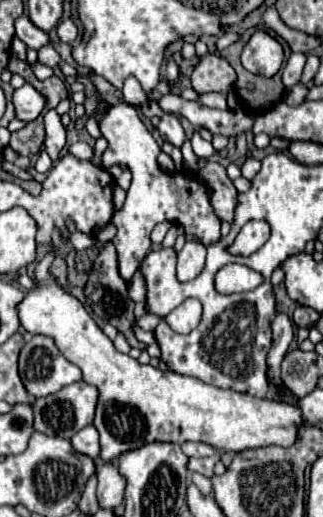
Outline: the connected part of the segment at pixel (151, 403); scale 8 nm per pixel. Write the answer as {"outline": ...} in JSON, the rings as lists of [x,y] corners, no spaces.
{"outline":[[[49,252],[36,264],[34,268],[34,288],[30,288],[24,298],[18,302],[16,310],[20,316],[20,324],[30,334],[42,334],[50,336],[58,350],[74,362],[82,370],[82,380],[86,384],[94,384],[100,392],[98,404],[96,404],[96,424],[94,428],[100,434],[100,458],[104,462],[118,460],[120,454],[142,448],[144,444],[152,442],[204,442],[214,448],[226,450],[226,452],[242,452],[248,448],[260,448],[260,446],[292,446],[294,438],[298,436],[298,428],[302,426],[302,416],[298,414],[298,408],[288,402],[278,400],[266,400],[266,398],[254,398],[250,394],[242,394],[236,390],[224,390],[212,384],[206,384],[192,376],[182,376],[172,370],[160,370],[150,364],[140,364],[138,360],[130,358],[128,354],[122,354],[114,348],[112,340],[98,328],[94,318],[86,312],[84,304],[66,292],[60,282],[50,274],[52,264],[57,253]]]}

